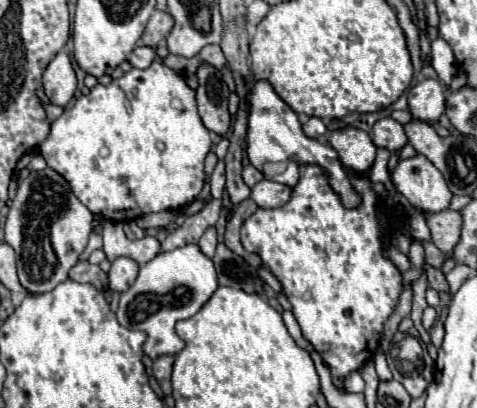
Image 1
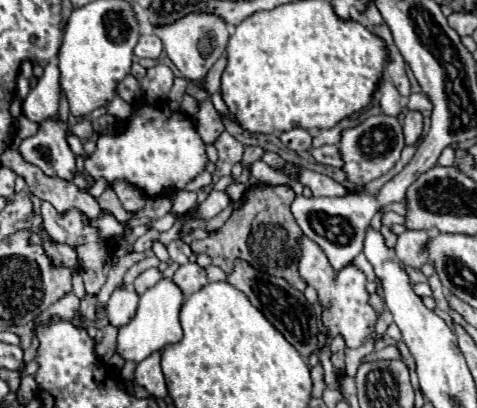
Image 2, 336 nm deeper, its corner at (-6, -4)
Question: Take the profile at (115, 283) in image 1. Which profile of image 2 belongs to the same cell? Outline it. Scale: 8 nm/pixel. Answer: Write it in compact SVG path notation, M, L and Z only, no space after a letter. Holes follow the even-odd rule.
M116 288L106 306L106 318L112 326L122 328L124 324L128 324L128 320L132 320L136 308L138 308L138 294L134 290Z

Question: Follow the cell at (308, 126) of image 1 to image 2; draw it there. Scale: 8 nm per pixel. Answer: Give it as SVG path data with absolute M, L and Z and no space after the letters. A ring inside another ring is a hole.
M292 128L288 132L282 132L280 134L280 140L282 140L282 144L286 148L296 150L296 152L310 150L312 148L312 136L306 130L302 130L302 128Z

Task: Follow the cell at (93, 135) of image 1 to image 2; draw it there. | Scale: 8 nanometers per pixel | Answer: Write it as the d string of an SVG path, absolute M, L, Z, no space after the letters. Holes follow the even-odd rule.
M166 102L138 106L122 134L104 134L98 138L98 150L90 154L84 168L92 178L106 178L108 182L126 178L142 188L148 196L166 194L170 188L184 190L184 186L204 172L208 158L204 142L200 140L188 116L174 112Z

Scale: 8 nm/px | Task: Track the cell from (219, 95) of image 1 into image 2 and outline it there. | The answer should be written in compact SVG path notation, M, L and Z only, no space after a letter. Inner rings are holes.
M194 12L192 16L184 16L184 20L176 20L176 24L164 24L164 28L154 26L154 34L162 40L168 58L190 80L202 80L208 74L212 64L224 54L230 38L228 24L210 12Z

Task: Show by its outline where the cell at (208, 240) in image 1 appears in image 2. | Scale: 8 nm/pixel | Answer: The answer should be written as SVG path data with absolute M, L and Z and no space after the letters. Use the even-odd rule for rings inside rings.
M188 262L188 264L180 266L176 270L176 274L172 276L172 280L176 280L176 286L180 288L180 292L184 292L184 296L194 294L208 284L204 268L200 268L196 262Z

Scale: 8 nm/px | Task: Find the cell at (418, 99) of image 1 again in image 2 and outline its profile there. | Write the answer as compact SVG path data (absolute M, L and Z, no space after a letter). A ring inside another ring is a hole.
M408 110L404 114L404 124L402 126L404 126L404 142L406 142L406 146L416 144L420 134L422 134L422 114Z

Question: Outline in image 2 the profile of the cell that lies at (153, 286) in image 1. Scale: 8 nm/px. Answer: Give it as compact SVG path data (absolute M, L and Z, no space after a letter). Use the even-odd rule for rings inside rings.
M164 278L154 288L146 290L140 296L140 304L138 304L136 316L126 326L122 326L120 332L118 332L116 352L124 360L142 362L152 352L162 350L168 344L176 344L182 338L182 328L180 328L180 322L178 322L178 312L180 312L182 302L184 302L184 296L182 296L178 286L170 278Z

